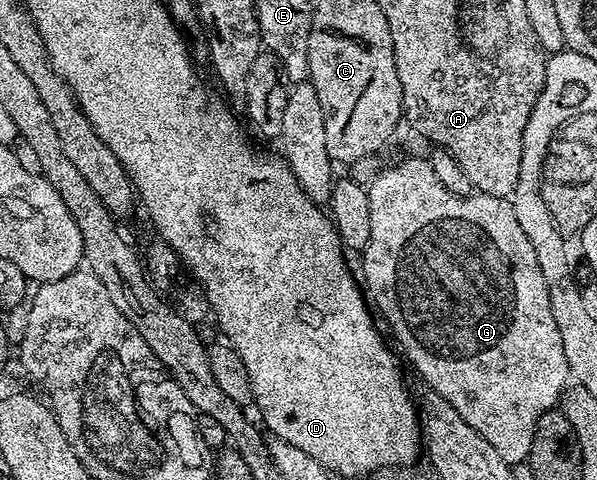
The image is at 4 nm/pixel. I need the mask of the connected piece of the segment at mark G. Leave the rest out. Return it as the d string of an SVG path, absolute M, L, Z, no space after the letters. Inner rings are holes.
M426 158L403 159L396 167L387 167L378 172L367 187L369 193L369 245L361 252L363 259L363 279L366 294L378 314L387 318L391 331L397 342L403 346L409 362L415 371L427 382L430 390L436 391L497 453L501 453L501 461L509 464L526 463L537 421L541 421L541 413L552 410L560 402L561 396L569 383L569 368L565 357L565 345L561 345L561 333L557 329L557 321L553 317L553 305L549 297L549 289L545 281L545 273L541 273L541 265L537 261L537 253L525 233L521 229L521 221L517 221L515 204L510 198L502 199L492 195L478 193L468 196L457 196L445 189L437 179Z

